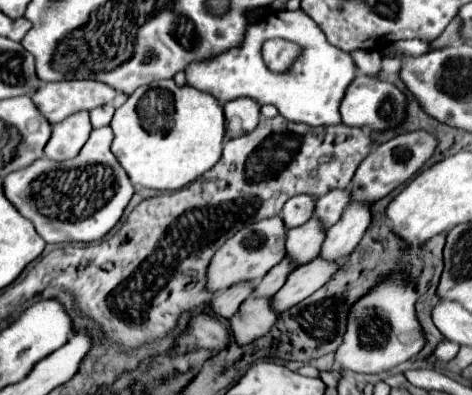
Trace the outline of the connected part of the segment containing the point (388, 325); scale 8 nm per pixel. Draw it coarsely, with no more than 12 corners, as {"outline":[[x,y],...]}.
{"outline":[[386,279],[348,315],[336,365],[382,373],[424,333],[414,287]]}

